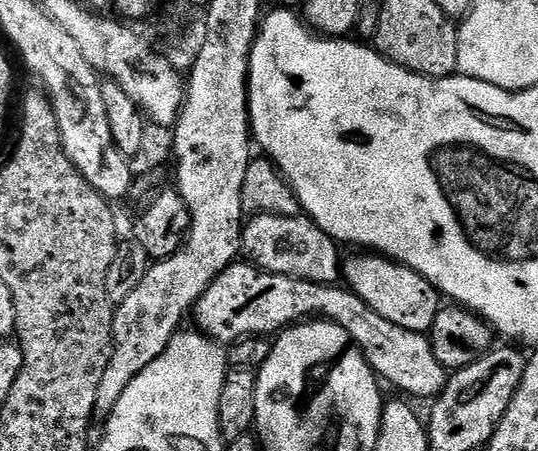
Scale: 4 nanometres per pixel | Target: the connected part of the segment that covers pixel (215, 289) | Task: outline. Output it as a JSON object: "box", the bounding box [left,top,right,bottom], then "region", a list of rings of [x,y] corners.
{"box":[195,260,450,399],"region":[[[238,260],[215,278],[207,288],[195,307],[197,314],[196,329],[206,338],[213,339],[218,344],[232,344],[240,338],[254,336],[273,336],[286,329],[290,324],[296,324],[302,320],[309,320],[316,316],[326,322],[334,322],[342,326],[351,336],[354,346],[358,346],[362,356],[369,361],[369,367],[377,375],[382,383],[390,382],[397,390],[410,394],[413,398],[436,399],[438,394],[449,383],[450,371],[435,360],[435,352],[429,343],[428,334],[419,332],[407,332],[407,328],[399,328],[399,324],[391,324],[391,320],[383,320],[375,308],[371,308],[359,296],[348,288],[340,285],[320,286],[307,280],[288,278],[278,274],[269,274],[265,270],[259,270],[256,266],[245,260]]]}

